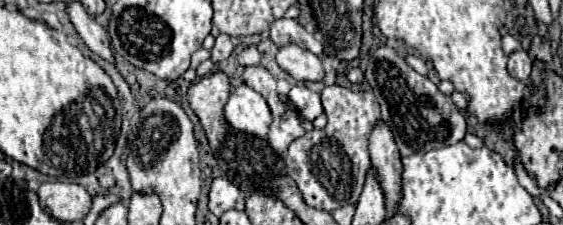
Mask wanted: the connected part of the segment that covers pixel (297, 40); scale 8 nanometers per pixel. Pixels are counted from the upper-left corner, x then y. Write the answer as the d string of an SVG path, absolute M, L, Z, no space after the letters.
M279 18L273 22L273 26L269 28L269 38L277 44L277 46L285 46L285 44L299 44L307 50L311 50L317 56L323 56L323 44L317 42L297 20L289 20L289 18Z

